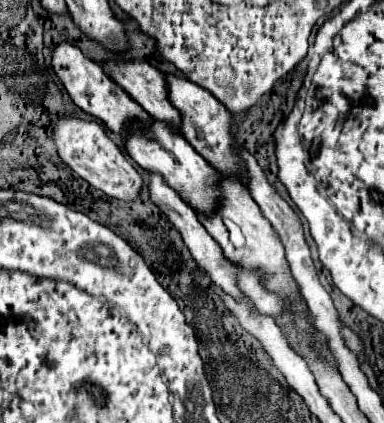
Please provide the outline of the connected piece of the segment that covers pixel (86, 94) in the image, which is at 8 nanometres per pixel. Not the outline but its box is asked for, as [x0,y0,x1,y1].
[52,42,150,136]

